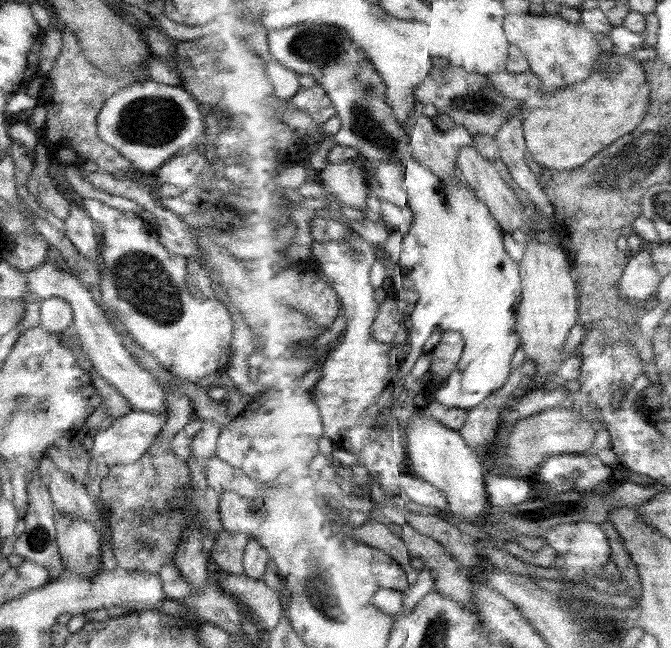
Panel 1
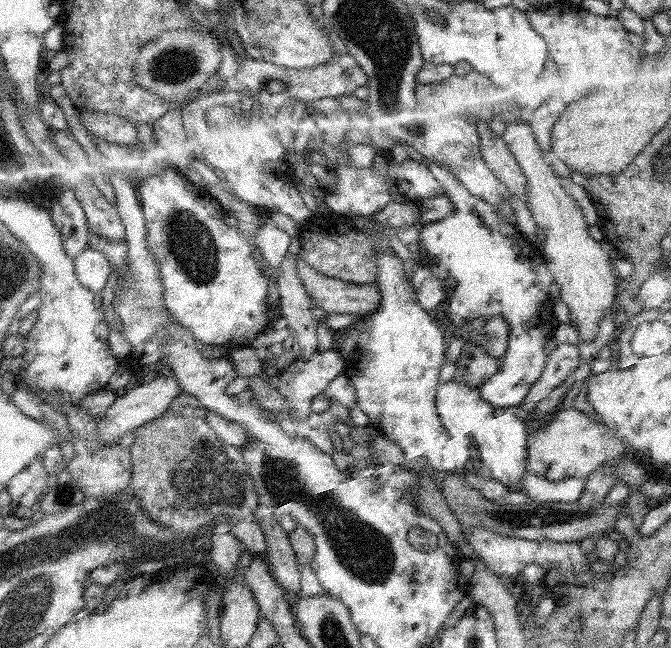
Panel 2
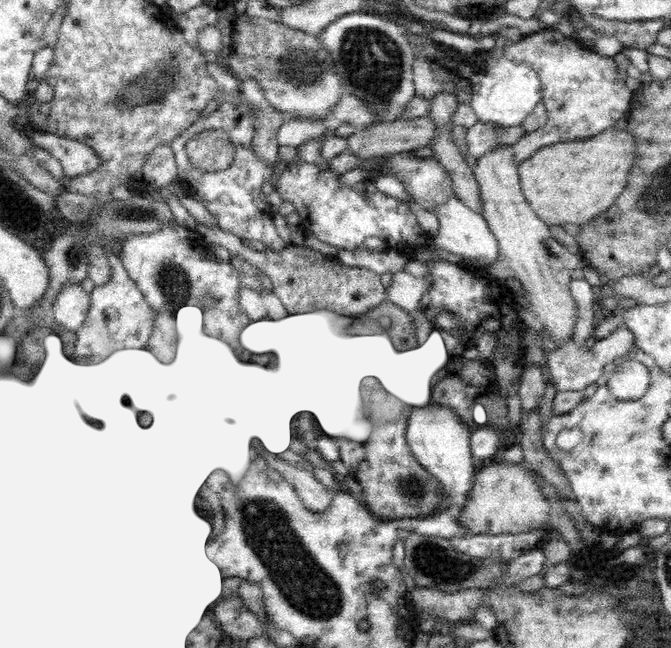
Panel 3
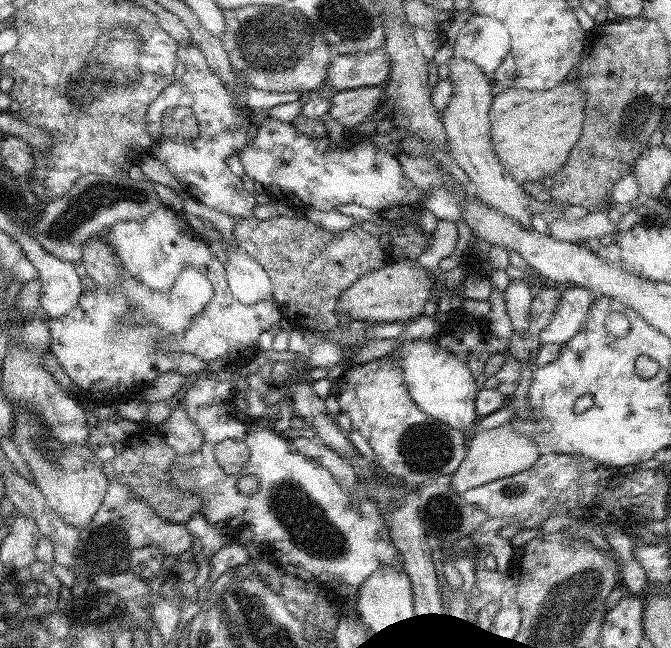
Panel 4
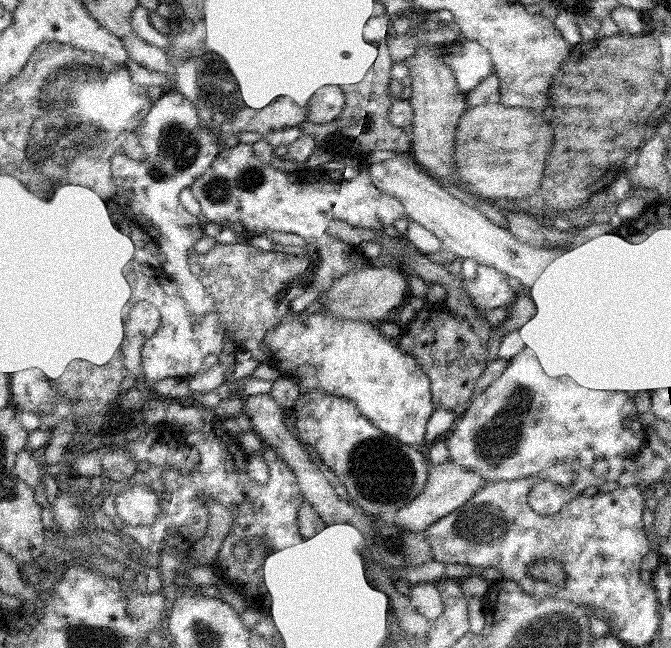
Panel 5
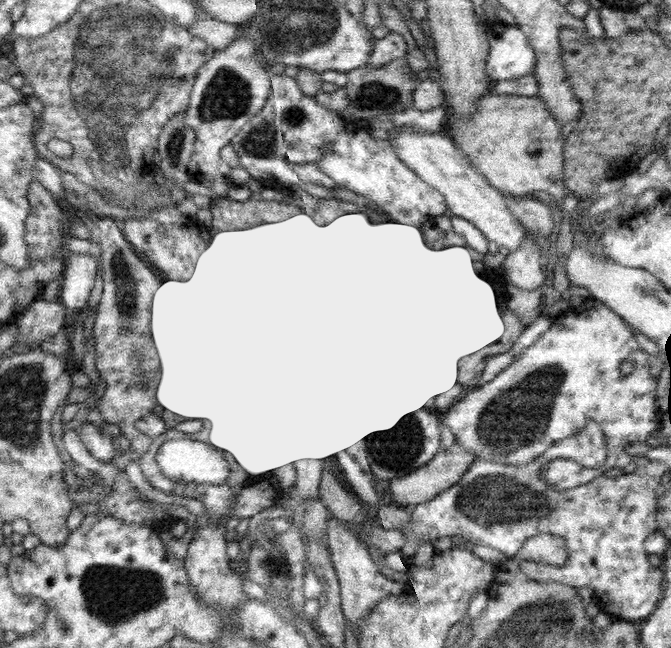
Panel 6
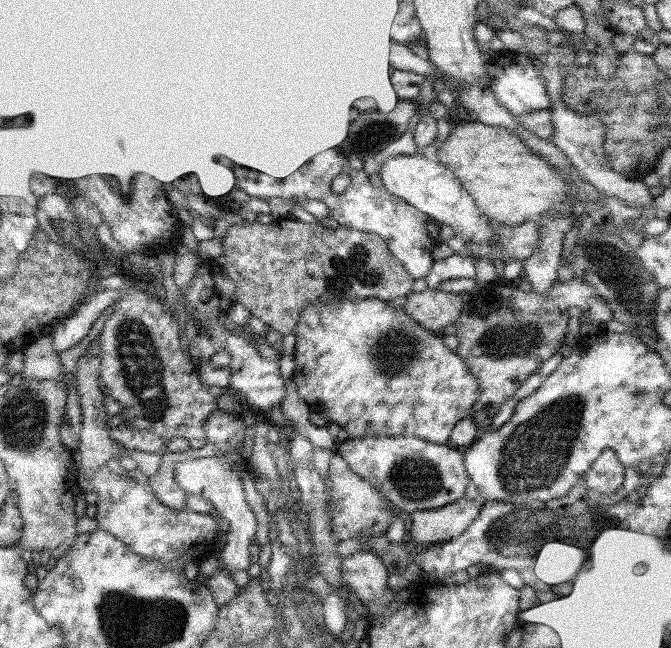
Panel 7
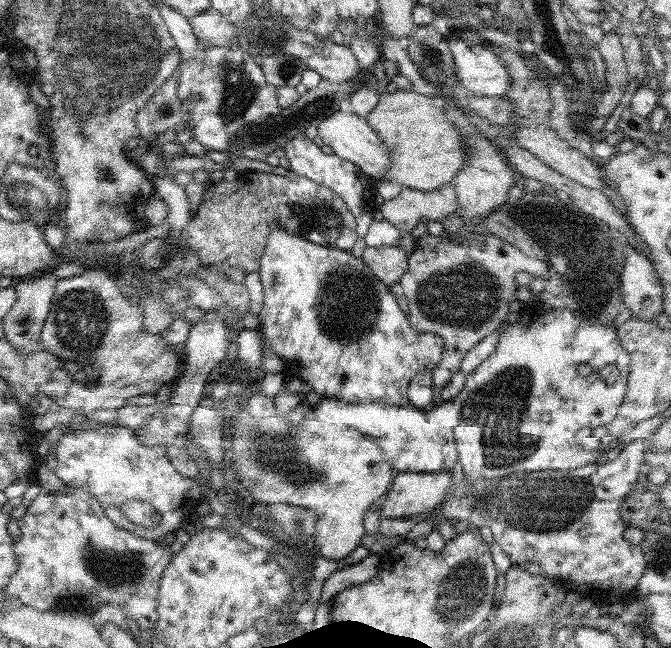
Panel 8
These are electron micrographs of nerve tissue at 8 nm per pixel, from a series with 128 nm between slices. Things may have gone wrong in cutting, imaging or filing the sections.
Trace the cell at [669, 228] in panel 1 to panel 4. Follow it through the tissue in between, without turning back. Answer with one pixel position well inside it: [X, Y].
[653, 169]

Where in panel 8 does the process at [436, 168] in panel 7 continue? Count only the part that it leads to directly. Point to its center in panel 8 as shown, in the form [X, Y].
[349, 137]

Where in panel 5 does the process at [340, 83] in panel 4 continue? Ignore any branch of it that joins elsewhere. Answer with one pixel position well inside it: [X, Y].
[327, 101]

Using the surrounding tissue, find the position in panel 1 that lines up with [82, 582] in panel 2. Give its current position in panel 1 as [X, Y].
[54, 629]

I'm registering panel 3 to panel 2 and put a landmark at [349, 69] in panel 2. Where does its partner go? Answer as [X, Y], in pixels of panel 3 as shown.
[337, 105]

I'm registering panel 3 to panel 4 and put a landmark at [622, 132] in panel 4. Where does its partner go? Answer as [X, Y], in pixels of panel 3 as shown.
[659, 195]

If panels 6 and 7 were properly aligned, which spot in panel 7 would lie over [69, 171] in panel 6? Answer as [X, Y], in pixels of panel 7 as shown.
[71, 205]

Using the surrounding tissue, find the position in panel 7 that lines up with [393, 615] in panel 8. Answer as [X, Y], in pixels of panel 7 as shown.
[423, 647]

